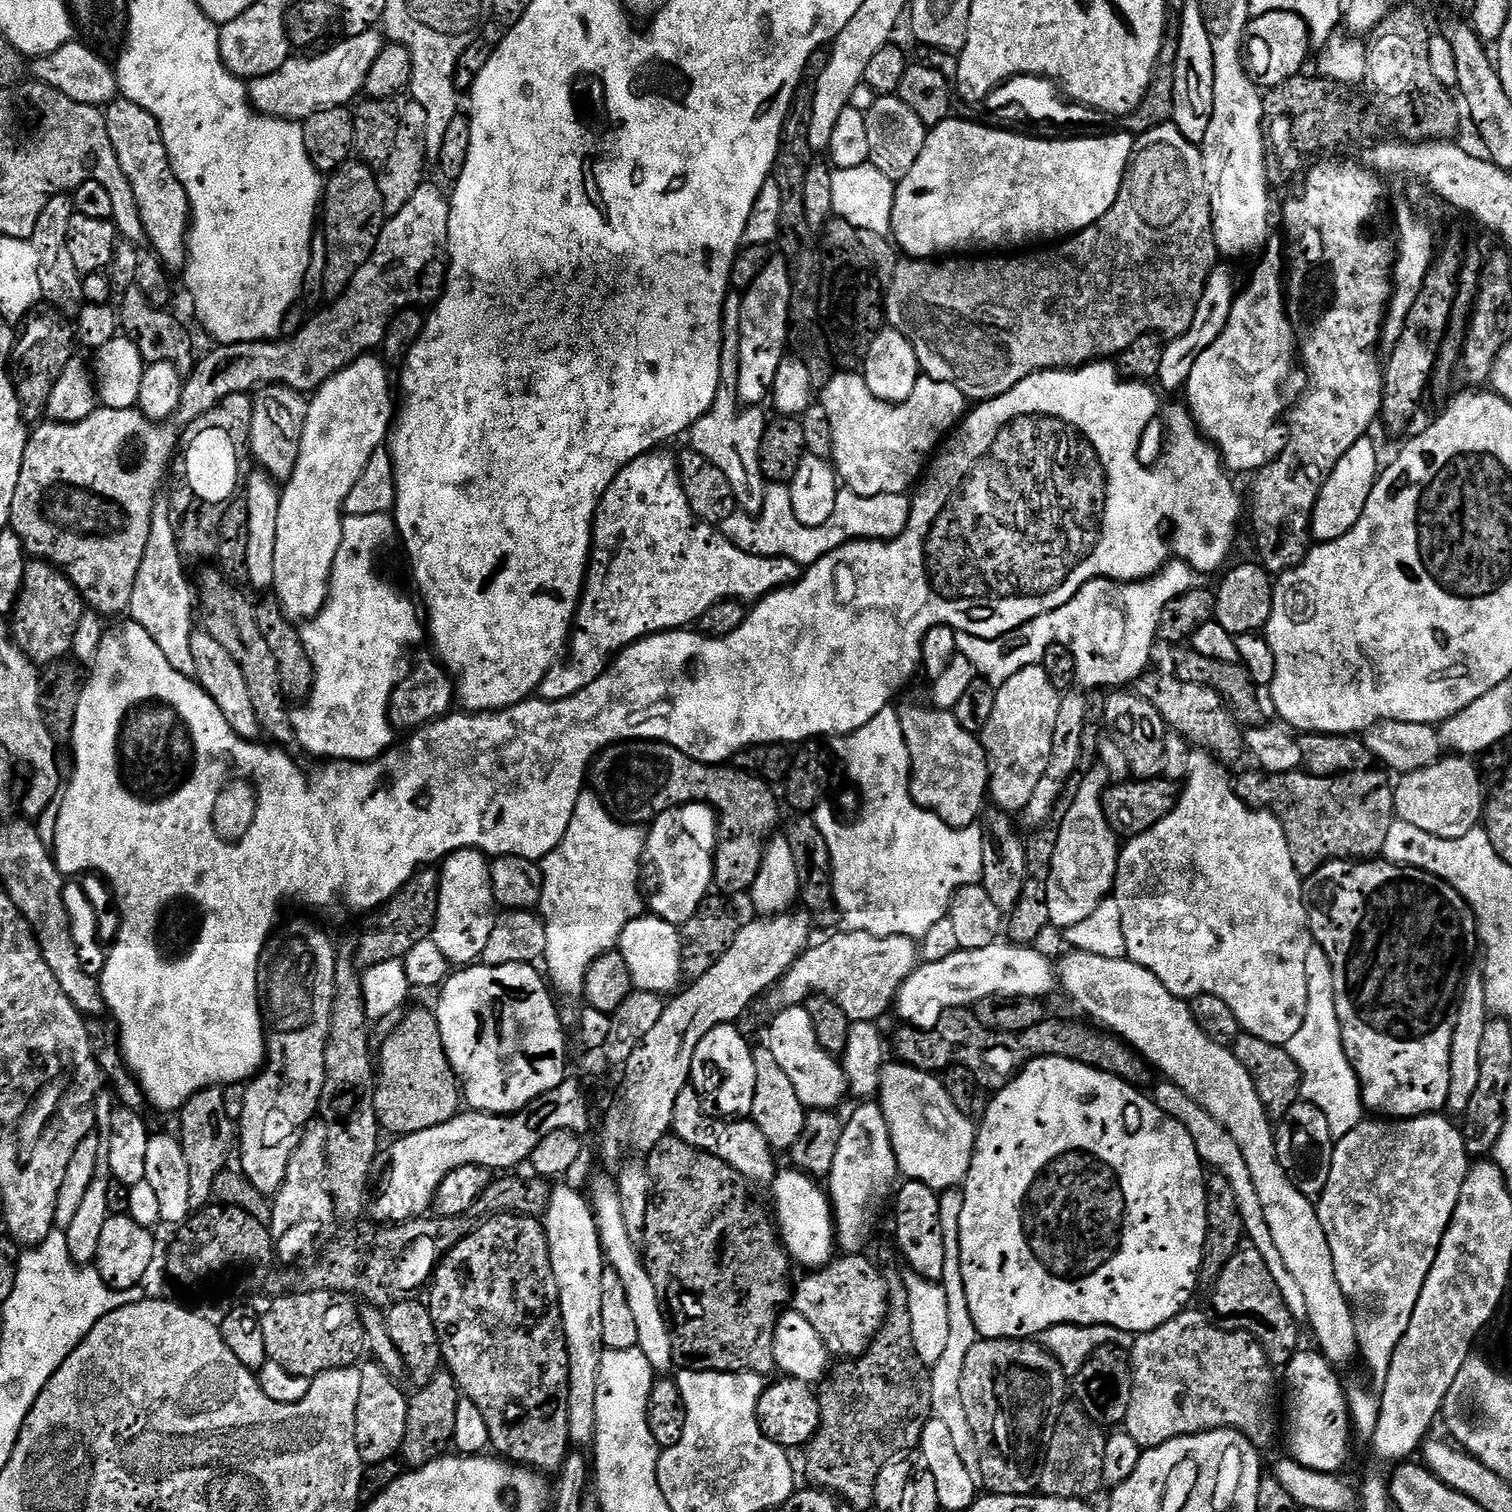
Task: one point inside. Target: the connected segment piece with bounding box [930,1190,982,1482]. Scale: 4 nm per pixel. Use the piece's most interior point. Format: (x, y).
(947, 1406)

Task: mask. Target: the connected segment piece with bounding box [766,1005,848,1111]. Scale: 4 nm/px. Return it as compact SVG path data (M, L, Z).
M794 1006L777 1013L772 1019L767 1047L778 1061L797 1091L798 1100L806 1110L831 1111L838 1108L840 1100L847 1097L846 1075L841 1063L821 1046L814 1033L814 1024L807 1007Z

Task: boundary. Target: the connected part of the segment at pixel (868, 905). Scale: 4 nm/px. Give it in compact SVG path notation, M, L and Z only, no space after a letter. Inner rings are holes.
M895 707L883 708L866 726L858 730L841 736L835 741L836 748L831 747L829 752L832 756L832 769L840 777L847 776L850 784L854 787L854 801L825 799L813 812L815 821L818 822L818 830L822 830L826 839L826 846L830 846L830 858L832 859L832 873L834 874L834 901L835 907L840 908L840 920L843 927L850 932L865 932L871 936L905 936L908 940L920 942L924 939L934 925L947 917L950 910L950 902L954 894L962 886L980 883L982 874L982 842L984 841L984 829L979 823L971 824L965 828L951 828L946 822L934 812L928 812L925 808L920 808L912 797L912 763L910 762L910 750L906 746L906 738L902 734L900 725L900 714Z

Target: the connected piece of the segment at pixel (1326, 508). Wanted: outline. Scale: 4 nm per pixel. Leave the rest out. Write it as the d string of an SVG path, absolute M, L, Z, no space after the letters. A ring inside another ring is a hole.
M1365 438L1354 442L1354 446L1342 454L1338 466L1334 466L1334 470L1325 476L1316 500L1316 509L1312 512L1313 541L1327 542L1342 538L1356 525L1358 518L1362 518L1362 510L1366 510L1366 498L1370 498L1382 468L1382 463L1376 457L1376 448L1370 441Z

